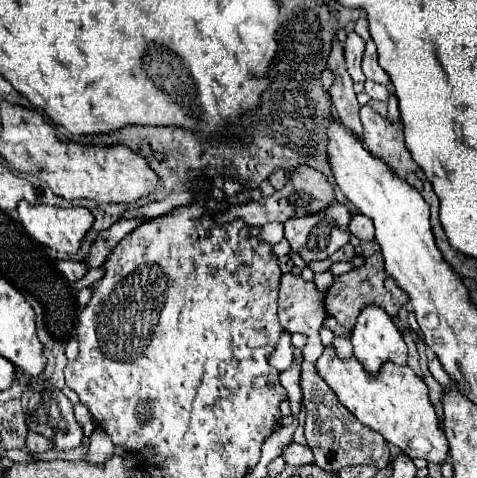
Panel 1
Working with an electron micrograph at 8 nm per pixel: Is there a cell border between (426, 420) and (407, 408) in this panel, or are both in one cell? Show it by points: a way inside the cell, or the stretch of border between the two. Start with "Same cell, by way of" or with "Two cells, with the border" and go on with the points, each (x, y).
Same cell, by way of (425, 416)

